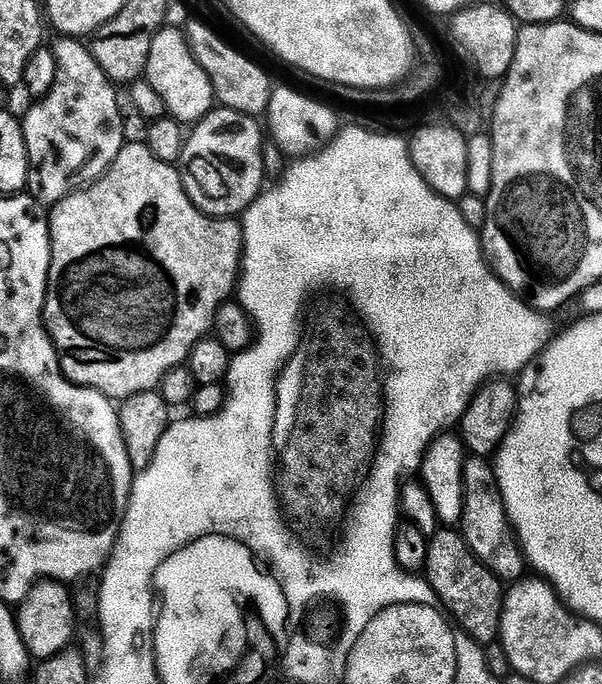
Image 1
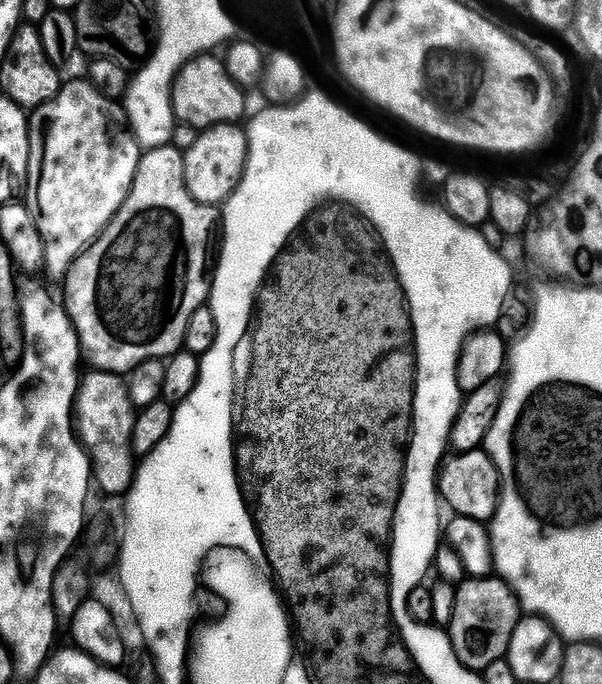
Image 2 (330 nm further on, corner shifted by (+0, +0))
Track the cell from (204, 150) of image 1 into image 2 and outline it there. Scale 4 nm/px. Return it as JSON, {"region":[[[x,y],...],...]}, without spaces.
{"region":[[[218,124],[199,133],[194,146],[184,152],[188,193],[198,202],[220,206],[240,184],[248,165],[248,134],[236,124]]]}

